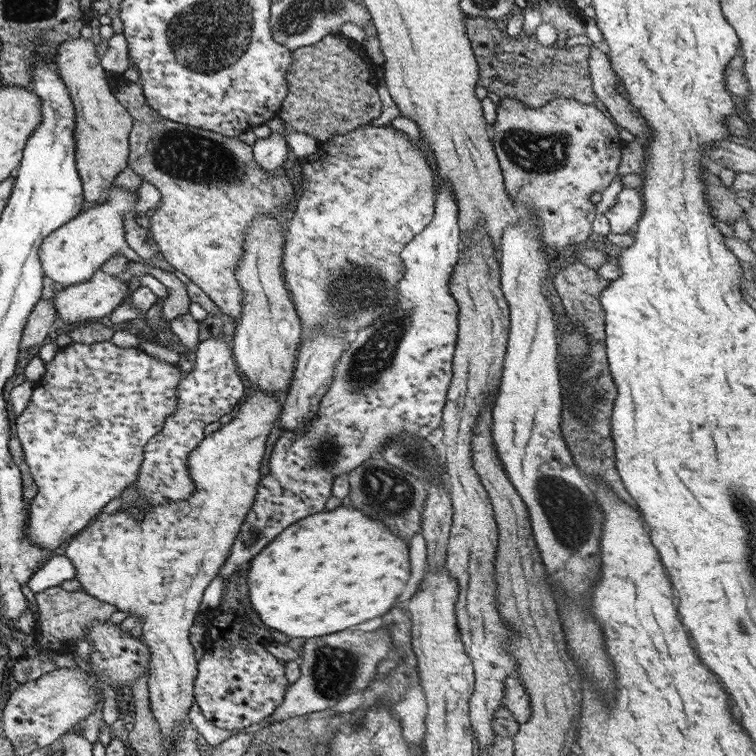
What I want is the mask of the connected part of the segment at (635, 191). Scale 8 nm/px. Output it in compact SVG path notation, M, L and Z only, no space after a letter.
M638 188L622 189L618 193L615 204L604 215L608 217L611 232L614 234L626 234L630 232L644 210L642 191Z

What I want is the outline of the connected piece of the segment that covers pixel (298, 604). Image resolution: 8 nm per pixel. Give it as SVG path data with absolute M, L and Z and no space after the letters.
M348 505L294 522L250 559L247 566L250 568L246 579L248 600L262 624L288 638L306 640L334 634L386 614L410 578L408 550L402 538L394 536L382 522L368 518Z

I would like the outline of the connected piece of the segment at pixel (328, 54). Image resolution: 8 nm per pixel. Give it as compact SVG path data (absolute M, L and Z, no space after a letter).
M337 34L297 48L292 51L292 63L286 71L289 94L284 97L277 118L290 130L304 132L320 141L368 125L380 116L382 107L374 68L361 45Z

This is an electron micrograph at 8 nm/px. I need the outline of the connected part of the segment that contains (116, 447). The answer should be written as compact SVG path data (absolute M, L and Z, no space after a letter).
M111 341L98 342L92 345L72 343L58 352L52 362L46 363L45 368L46 373L32 390L30 403L22 410L22 414L16 417L16 438L22 444L25 464L28 466L29 473L34 476L36 486L38 486L38 492L30 502L30 513L26 517L24 534L30 540L30 544L34 544L34 546L46 550L46 554L52 555L62 542L66 542L68 538L72 539L84 530L98 517L98 514L102 513L102 509L112 498L120 497L122 491L132 486L134 481L138 479L138 469L142 464L146 443L162 430L166 417L178 407L177 387L186 373L182 369L179 370L176 365L152 358L138 348L119 348Z

